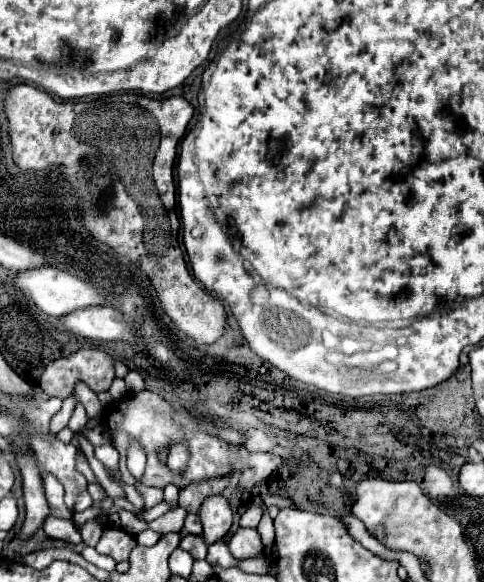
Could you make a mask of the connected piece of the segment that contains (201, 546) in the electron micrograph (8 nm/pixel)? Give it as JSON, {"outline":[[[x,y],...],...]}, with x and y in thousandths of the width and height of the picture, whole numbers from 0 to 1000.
{"outline":[[[382,919],[374,926],[370,940],[390,947],[399,954],[399,960],[424,960],[424,954],[428,954],[428,936],[411,919]]]}

